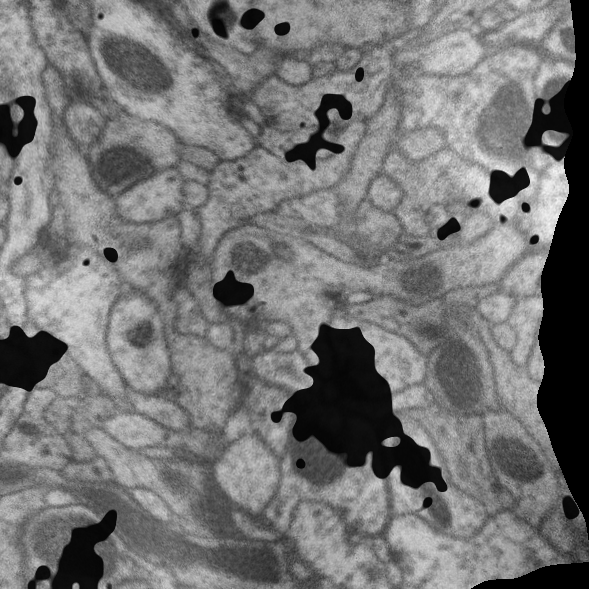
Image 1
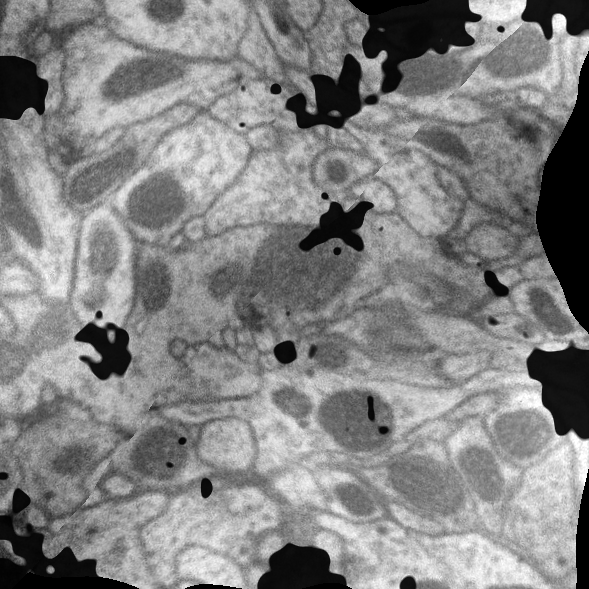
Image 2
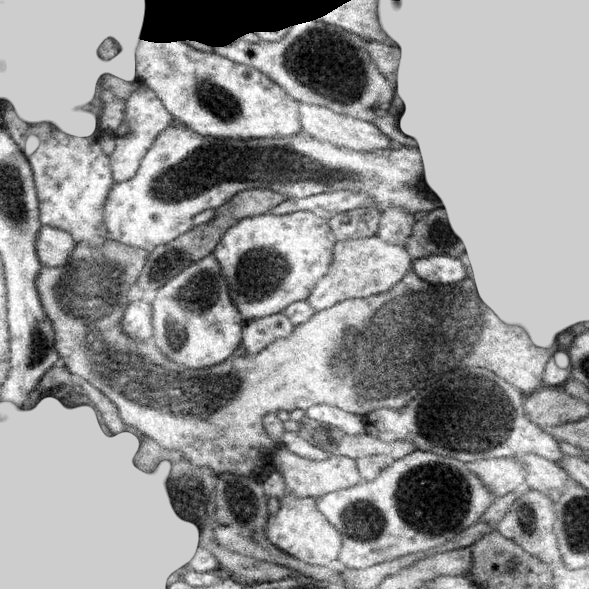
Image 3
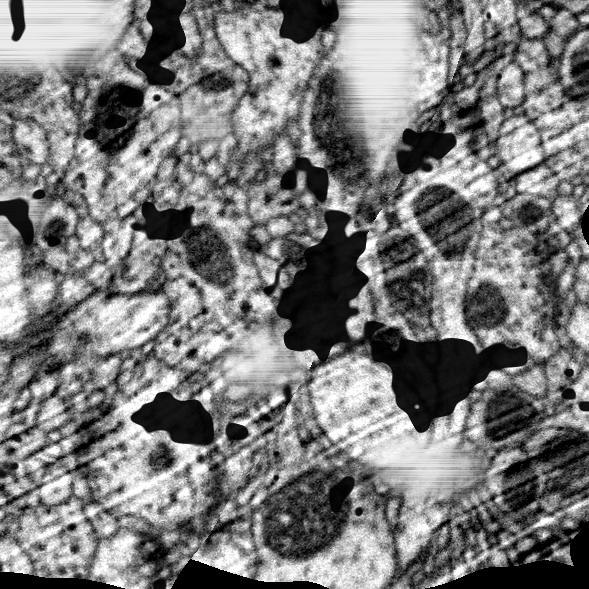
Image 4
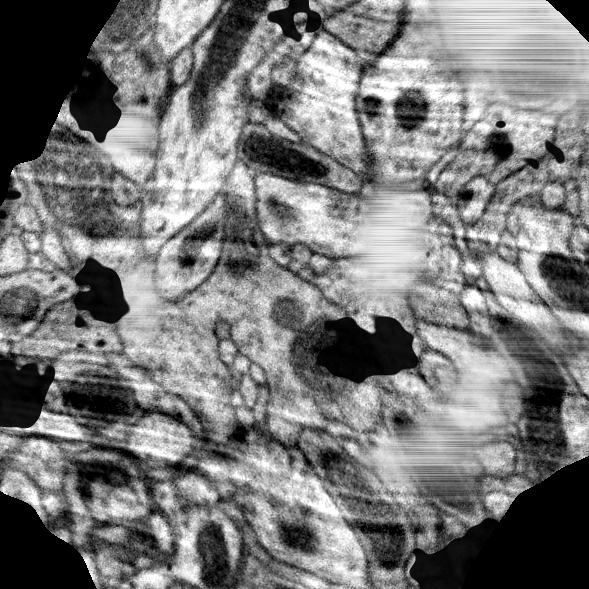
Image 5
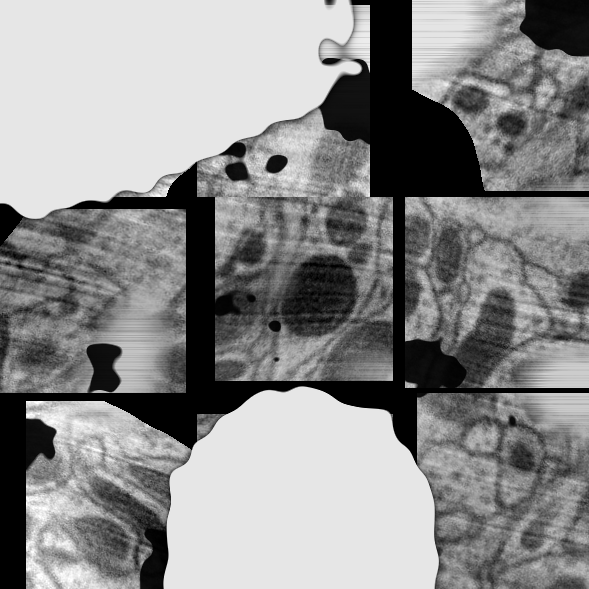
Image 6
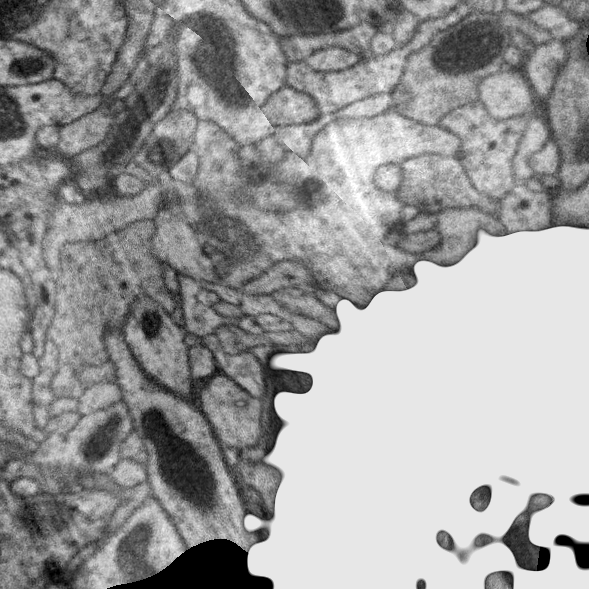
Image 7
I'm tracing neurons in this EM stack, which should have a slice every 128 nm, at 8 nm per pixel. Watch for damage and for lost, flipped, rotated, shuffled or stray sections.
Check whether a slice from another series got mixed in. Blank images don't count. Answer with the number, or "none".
4

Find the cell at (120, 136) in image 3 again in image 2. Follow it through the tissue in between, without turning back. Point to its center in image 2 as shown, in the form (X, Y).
(49, 66)

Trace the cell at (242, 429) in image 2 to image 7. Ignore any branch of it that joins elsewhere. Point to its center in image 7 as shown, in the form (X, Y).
(234, 416)

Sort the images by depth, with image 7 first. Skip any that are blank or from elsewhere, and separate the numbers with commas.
7, 1, 5, 2, 6, 3

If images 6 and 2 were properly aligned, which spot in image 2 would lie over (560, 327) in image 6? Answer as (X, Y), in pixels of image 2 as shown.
(89, 26)

